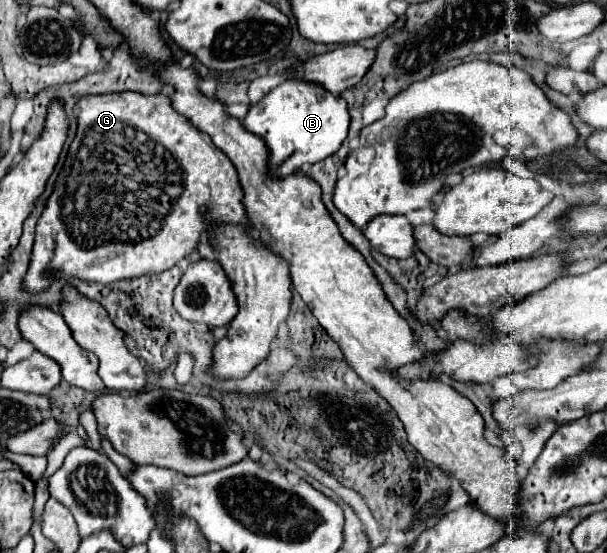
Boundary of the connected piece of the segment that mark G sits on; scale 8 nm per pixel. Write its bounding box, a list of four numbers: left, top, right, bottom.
[23,92,249,294]

